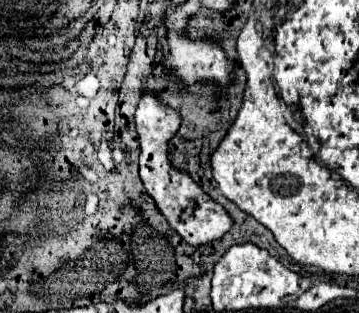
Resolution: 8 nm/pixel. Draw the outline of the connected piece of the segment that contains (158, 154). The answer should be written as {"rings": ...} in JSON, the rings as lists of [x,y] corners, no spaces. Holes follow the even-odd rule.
{"rings":[[[144,94],[136,110],[136,130],[140,140],[140,178],[146,192],[154,198],[160,212],[166,216],[172,230],[176,230],[188,244],[202,246],[220,240],[234,226],[232,216],[224,210],[222,204],[214,202],[200,184],[196,184],[188,174],[178,172],[168,162],[168,140],[176,134],[180,126],[180,114],[172,108],[164,108],[152,94]],[[194,198],[196,204],[190,204]]]}

